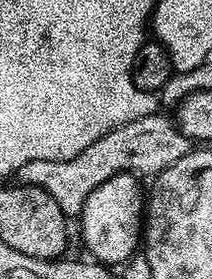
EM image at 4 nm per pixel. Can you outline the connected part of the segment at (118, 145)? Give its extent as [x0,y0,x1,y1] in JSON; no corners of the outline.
[16,113,192,217]

